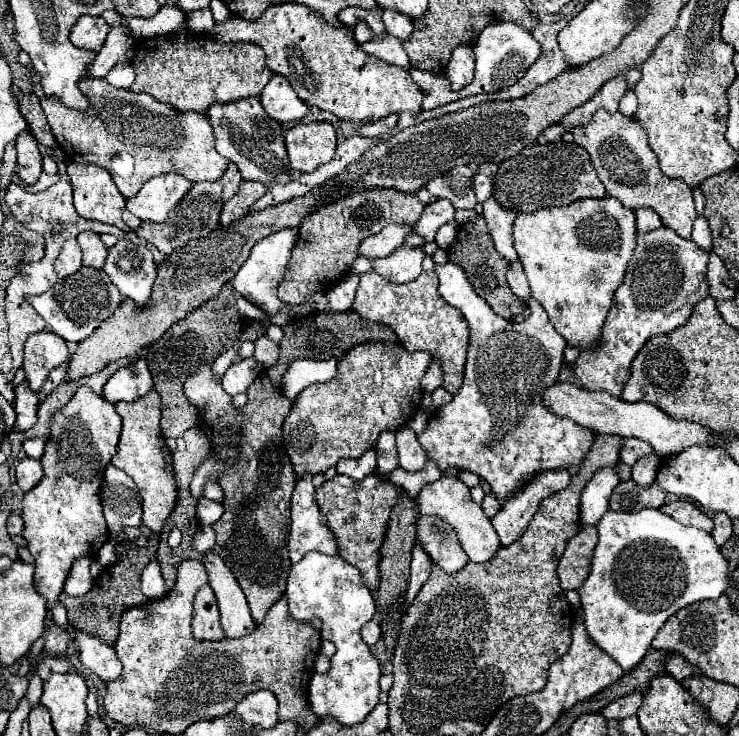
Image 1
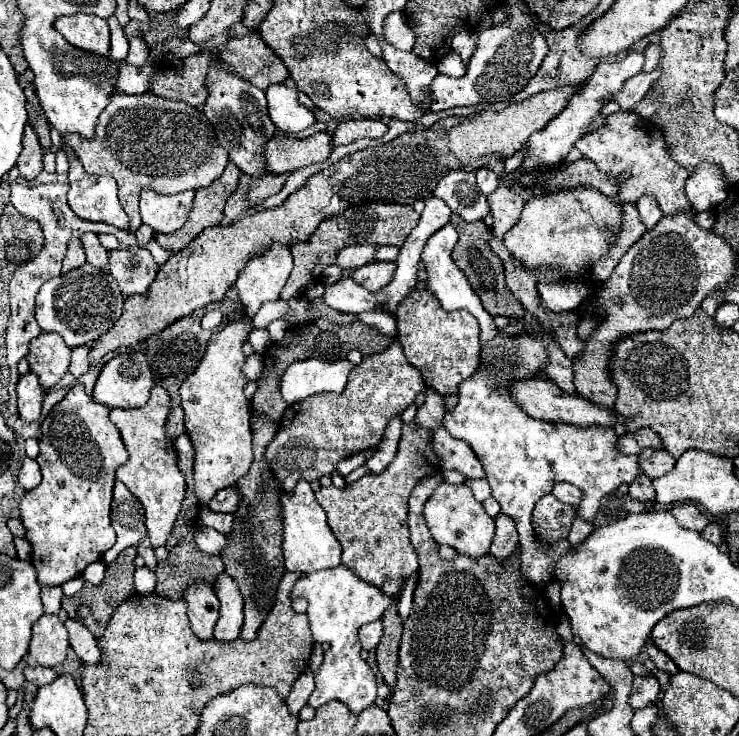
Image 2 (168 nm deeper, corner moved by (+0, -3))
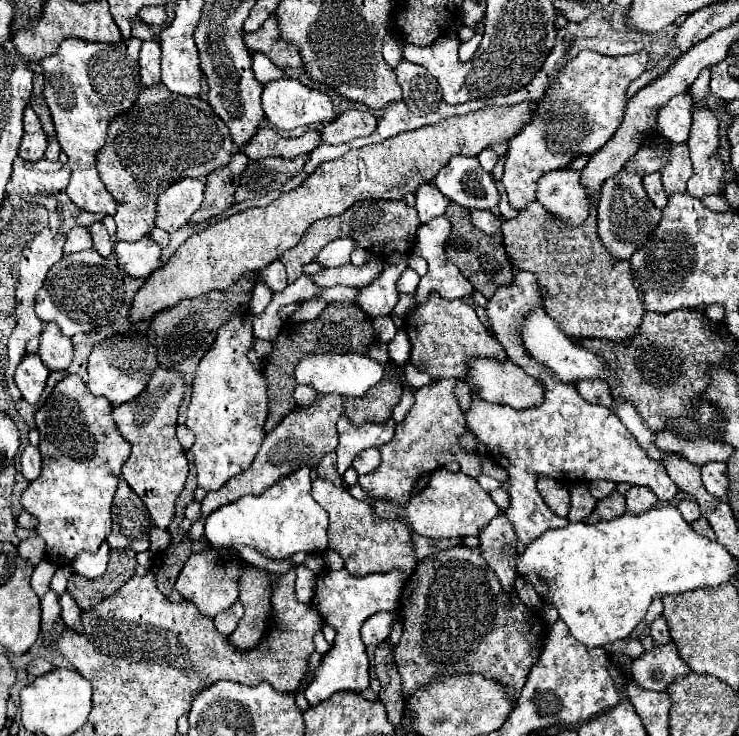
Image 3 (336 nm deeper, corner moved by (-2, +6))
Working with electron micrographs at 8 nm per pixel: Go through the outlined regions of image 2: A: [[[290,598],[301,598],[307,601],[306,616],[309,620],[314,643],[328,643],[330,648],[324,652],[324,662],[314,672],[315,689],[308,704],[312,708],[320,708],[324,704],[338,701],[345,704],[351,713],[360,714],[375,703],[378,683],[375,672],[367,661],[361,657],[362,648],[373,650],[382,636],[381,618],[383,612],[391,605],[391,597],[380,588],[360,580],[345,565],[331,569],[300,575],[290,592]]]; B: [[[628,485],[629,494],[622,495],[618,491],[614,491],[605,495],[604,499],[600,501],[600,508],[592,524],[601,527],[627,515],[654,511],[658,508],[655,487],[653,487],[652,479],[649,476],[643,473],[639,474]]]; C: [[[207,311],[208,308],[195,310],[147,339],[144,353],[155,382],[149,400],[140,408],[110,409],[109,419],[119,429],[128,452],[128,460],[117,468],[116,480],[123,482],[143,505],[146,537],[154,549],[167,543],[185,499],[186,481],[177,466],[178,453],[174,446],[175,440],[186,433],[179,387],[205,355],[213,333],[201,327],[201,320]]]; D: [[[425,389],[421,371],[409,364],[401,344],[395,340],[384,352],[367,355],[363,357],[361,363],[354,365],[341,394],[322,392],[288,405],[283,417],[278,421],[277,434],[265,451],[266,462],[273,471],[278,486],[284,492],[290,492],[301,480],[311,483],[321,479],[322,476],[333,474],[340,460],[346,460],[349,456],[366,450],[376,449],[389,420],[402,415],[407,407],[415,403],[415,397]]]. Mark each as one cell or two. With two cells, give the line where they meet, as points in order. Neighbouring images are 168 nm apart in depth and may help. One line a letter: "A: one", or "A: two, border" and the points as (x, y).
A: two, border (379, 619), (365, 623), (357, 631), (362, 647)
B: two, border (629, 495), (642, 501), (655, 501)
C: two, border (155, 384), (159, 384), (169, 397), (169, 412), (164, 423), (164, 433), (173, 442)
D: one

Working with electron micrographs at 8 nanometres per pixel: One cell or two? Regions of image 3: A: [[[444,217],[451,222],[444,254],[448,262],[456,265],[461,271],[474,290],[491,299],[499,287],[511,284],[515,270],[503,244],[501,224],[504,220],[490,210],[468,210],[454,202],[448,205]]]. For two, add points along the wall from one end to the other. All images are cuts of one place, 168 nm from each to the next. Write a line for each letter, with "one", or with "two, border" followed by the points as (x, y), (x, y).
A: two, border (469, 210), (470, 220), (478, 228), (487, 234), (501, 234)

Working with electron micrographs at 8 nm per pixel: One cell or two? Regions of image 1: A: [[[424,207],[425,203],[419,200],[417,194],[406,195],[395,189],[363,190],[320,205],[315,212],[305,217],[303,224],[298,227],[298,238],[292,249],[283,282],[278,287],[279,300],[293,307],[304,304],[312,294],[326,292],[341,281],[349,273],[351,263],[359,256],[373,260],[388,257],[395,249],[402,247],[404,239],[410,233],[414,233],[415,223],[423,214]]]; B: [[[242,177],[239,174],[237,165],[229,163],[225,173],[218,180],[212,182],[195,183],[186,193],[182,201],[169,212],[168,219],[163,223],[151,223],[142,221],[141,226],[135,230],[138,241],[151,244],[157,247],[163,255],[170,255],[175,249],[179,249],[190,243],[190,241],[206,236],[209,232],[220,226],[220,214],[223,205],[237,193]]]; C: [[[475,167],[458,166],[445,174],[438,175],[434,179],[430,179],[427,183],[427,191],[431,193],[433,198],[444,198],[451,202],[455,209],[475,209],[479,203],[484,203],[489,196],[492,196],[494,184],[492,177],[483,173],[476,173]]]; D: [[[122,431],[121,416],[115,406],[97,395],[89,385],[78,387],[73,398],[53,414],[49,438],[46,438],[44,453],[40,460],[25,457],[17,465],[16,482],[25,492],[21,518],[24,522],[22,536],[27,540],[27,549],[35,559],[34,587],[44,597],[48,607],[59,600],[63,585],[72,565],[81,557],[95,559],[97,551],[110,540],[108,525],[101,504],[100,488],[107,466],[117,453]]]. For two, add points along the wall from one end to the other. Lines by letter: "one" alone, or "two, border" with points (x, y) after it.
A: two, border (413, 226), (387, 223), (377, 232), (368, 235), (359, 243), (359, 255)
B: one
C: two, border (476, 173), (472, 180), (473, 192), (478, 201)
D: two, border (40, 460), (42, 477), (25, 492)

